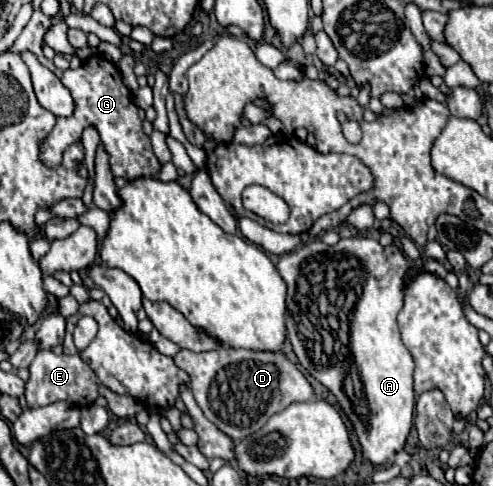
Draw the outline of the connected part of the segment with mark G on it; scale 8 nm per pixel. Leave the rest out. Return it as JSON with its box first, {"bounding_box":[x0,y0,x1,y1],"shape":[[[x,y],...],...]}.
{"bounding_box":[40,54,160,180],"shape":[[[96,54],[96,56],[90,56],[88,60],[84,60],[80,68],[76,68],[76,70],[68,68],[66,72],[62,72],[60,80],[70,90],[76,108],[70,118],[58,118],[54,130],[44,140],[40,158],[46,166],[52,166],[50,160],[60,158],[64,148],[80,142],[82,130],[92,126],[98,130],[102,146],[110,156],[110,170],[112,170],[114,178],[122,176],[128,180],[134,180],[138,176],[154,176],[160,170],[160,162],[156,160],[156,156],[152,152],[150,138],[142,132],[142,120],[138,116],[138,106],[134,104],[130,90],[124,86],[122,74],[116,68],[116,64],[112,64],[104,56]]]}

